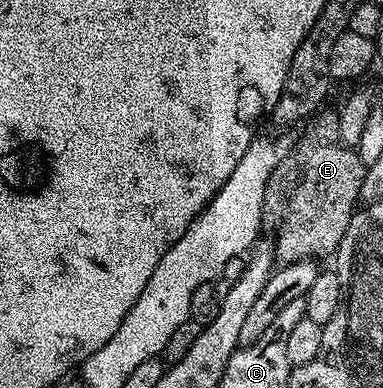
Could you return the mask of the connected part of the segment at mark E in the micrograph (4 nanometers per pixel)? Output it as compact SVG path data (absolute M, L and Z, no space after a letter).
M333 123L330 124L314 124L302 137L298 140L298 145L291 150L290 153L283 155L274 172L268 178L268 186L264 190L264 204L262 206L262 215L267 225L274 224L274 228L278 233L272 236L274 245L274 254L279 265L291 264L292 262L300 262L301 260L314 260L318 256L326 256L337 253L340 242L344 238L344 234L348 230L348 226L352 222L354 213L360 204L360 186L364 182L364 174L366 173L366 165L363 164L355 149L347 147L338 139L338 130Z

